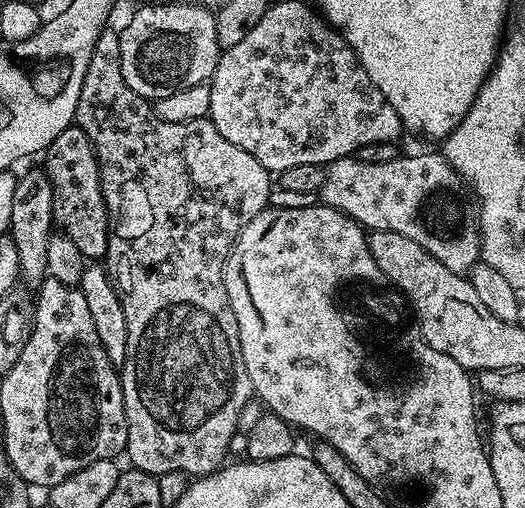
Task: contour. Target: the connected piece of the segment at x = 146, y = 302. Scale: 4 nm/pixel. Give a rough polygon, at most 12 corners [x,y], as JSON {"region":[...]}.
{"region":[[93,46],[130,467],[224,467],[253,400],[223,267],[273,176]]}

